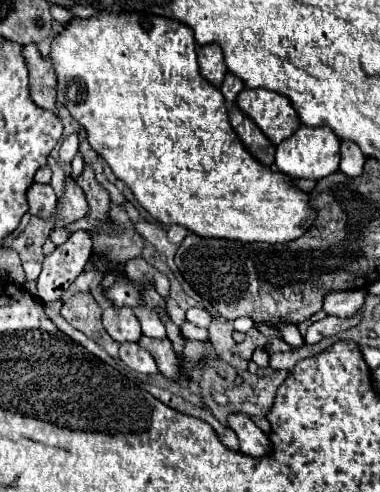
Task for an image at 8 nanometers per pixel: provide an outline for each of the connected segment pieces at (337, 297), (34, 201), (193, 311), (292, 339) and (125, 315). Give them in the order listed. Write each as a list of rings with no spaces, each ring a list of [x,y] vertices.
[[[346,290],[328,294],[324,298],[324,312],[338,318],[350,318],[354,316],[364,304],[364,290]]]
[[[32,184],[28,188],[28,206],[32,216],[40,218],[50,218],[54,208],[56,208],[56,194],[48,184]]]
[[[190,308],[186,310],[186,318],[194,324],[194,326],[200,326],[200,328],[208,328],[210,324],[210,314],[206,310],[200,310],[200,308]]]
[[[276,322],[274,328],[280,332],[280,336],[282,336],[292,348],[298,348],[298,346],[304,344],[304,338],[302,338],[298,326],[292,326],[290,322]]]
[[[110,306],[102,314],[102,322],[106,332],[116,340],[116,342],[138,342],[142,332],[140,332],[140,322],[136,316],[132,316],[132,308],[116,308]]]

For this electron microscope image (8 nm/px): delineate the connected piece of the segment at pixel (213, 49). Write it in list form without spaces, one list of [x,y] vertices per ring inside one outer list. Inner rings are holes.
[[[208,44],[200,46],[198,50],[198,64],[200,64],[200,74],[214,86],[220,86],[224,76],[226,76],[226,64],[224,64],[224,54],[218,44]]]

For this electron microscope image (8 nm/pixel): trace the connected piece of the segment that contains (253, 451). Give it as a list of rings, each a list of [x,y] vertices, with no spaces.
[[[234,414],[232,418],[228,418],[228,426],[236,432],[238,440],[240,440],[240,450],[248,456],[254,458],[264,458],[272,452],[272,442],[268,438],[268,434],[264,434],[250,418],[246,418],[244,414]]]

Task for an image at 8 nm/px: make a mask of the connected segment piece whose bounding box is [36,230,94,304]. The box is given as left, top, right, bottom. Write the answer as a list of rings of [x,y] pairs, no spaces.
[[[76,230],[70,238],[58,246],[42,262],[42,272],[36,280],[38,298],[46,304],[58,300],[62,292],[74,282],[74,278],[84,270],[92,254],[92,238],[86,230]]]

